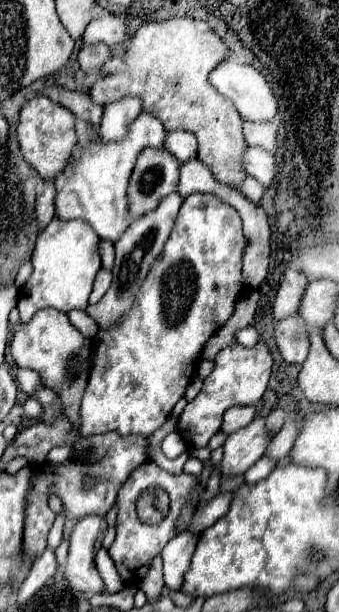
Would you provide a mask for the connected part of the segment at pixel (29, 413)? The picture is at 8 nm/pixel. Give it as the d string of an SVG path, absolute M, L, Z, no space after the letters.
M33 397L30 400L24 402L24 415L26 417L34 417L34 419L40 419L42 417L42 405Z

